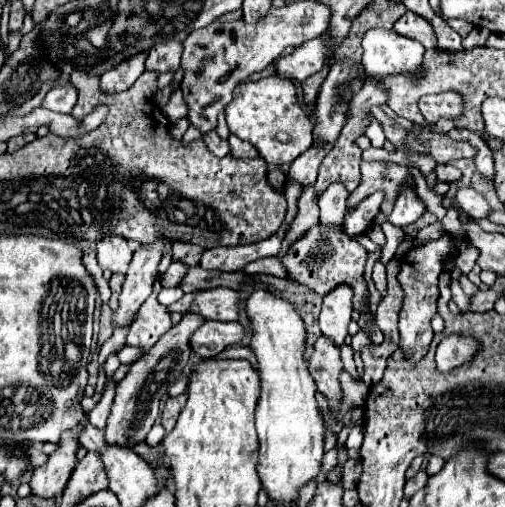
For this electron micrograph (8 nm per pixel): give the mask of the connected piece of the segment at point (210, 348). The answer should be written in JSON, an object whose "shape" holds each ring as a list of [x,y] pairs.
{"shape":[[[207,320],[199,330],[195,330],[191,346],[201,358],[213,358],[229,344],[239,344],[245,330],[239,322],[219,322]]]}

